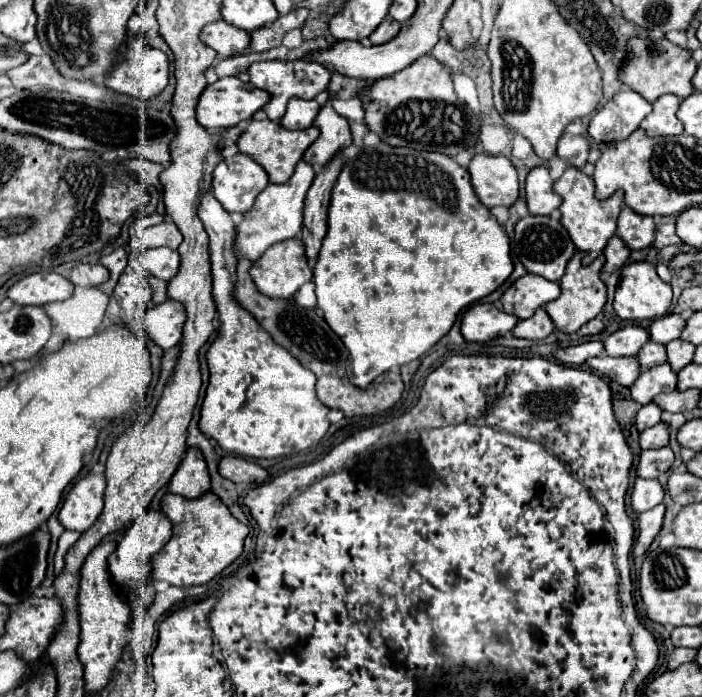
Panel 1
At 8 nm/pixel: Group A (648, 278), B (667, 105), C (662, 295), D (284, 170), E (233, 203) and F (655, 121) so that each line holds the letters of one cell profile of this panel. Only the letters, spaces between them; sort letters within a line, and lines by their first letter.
A C
B F
D
E

